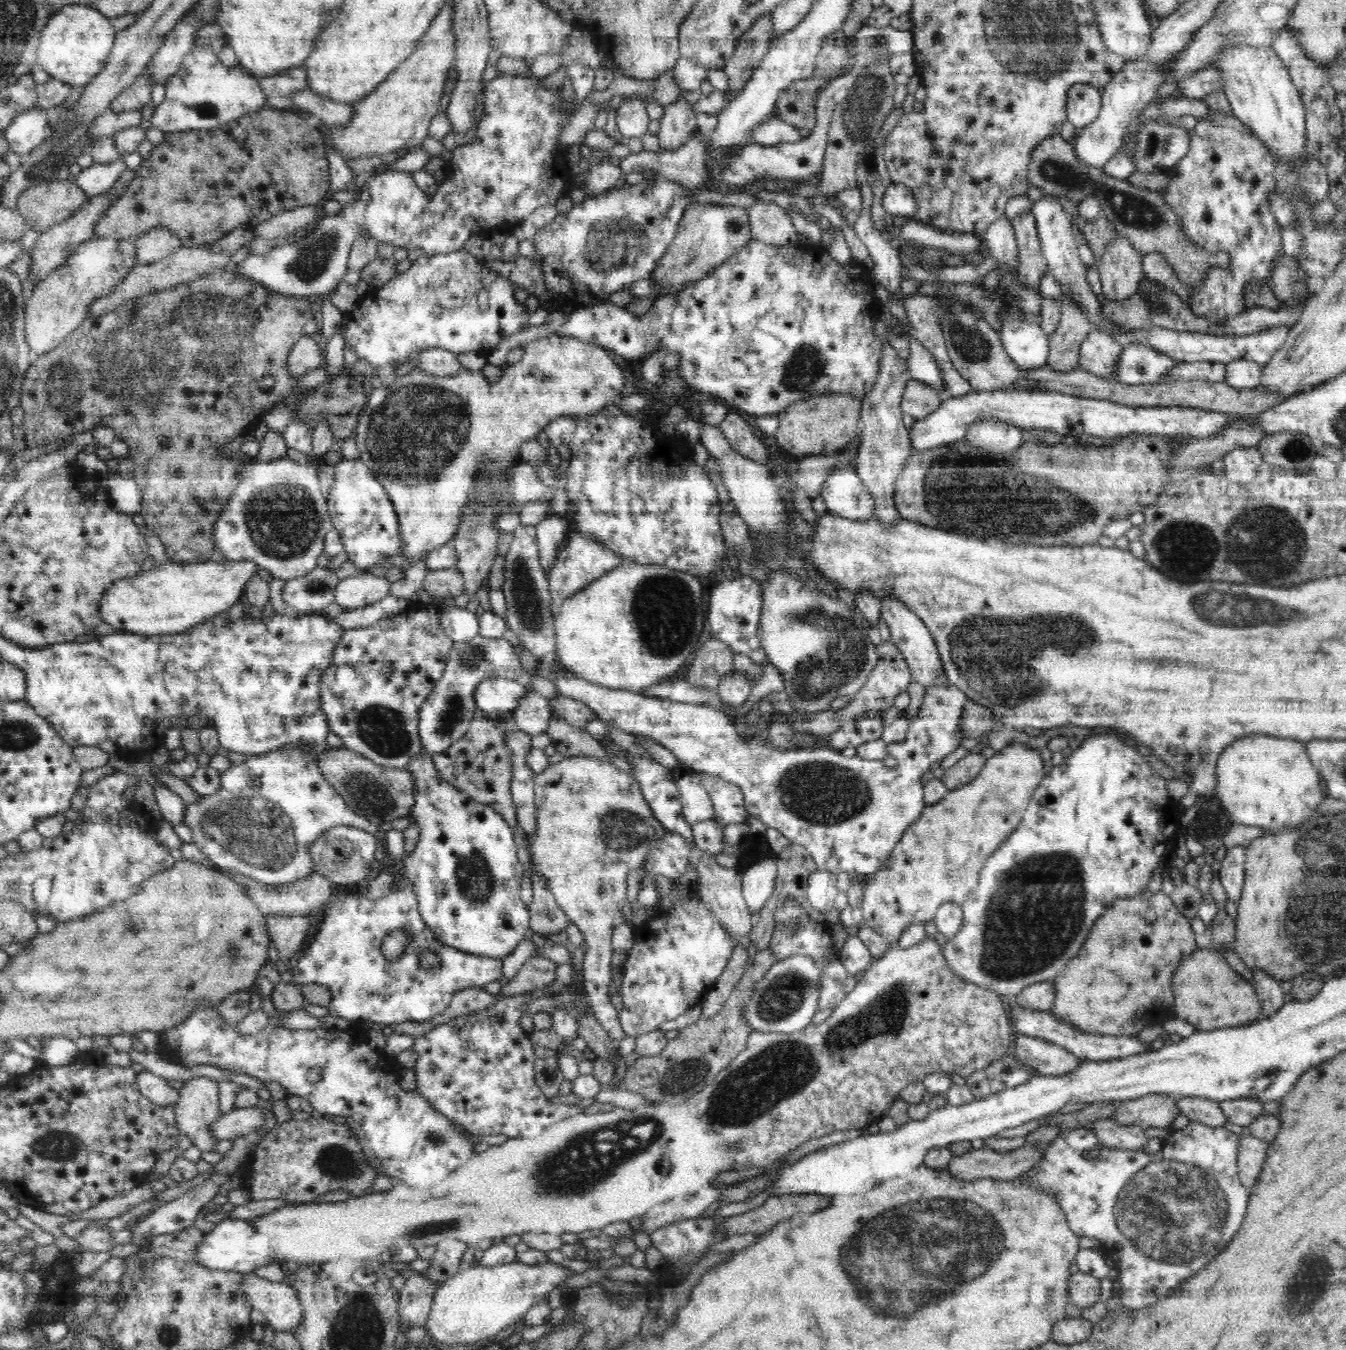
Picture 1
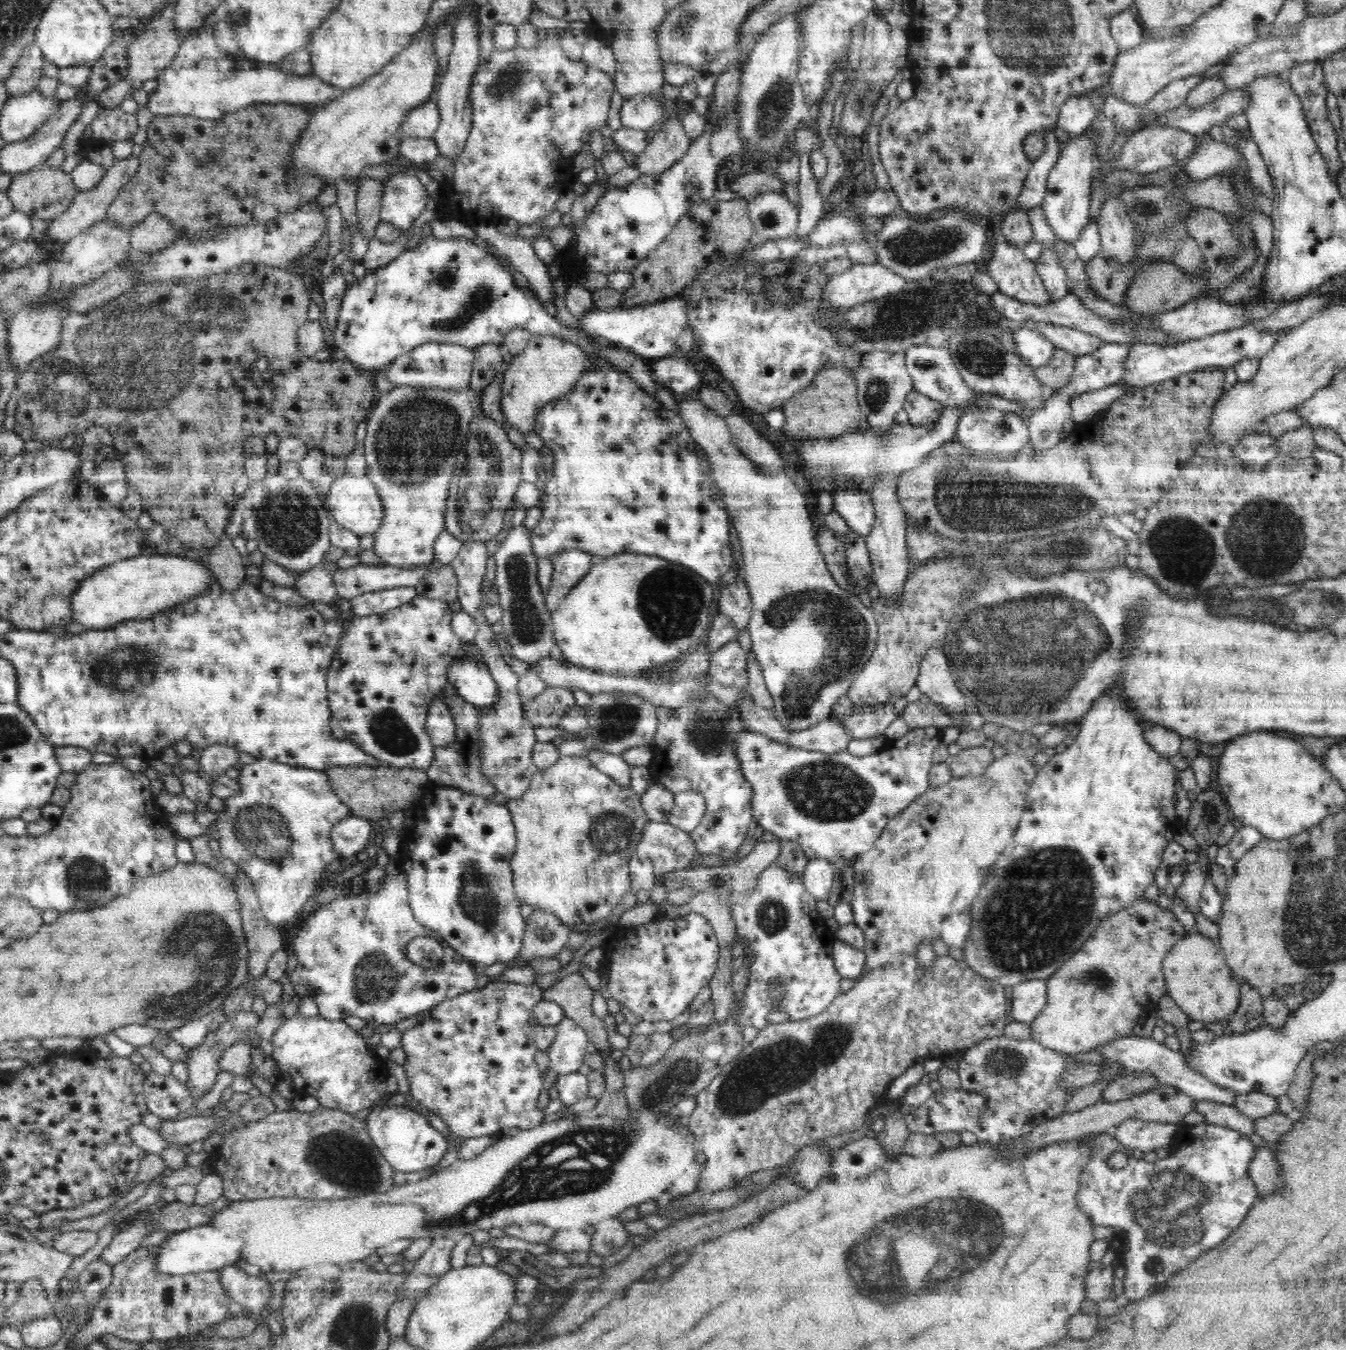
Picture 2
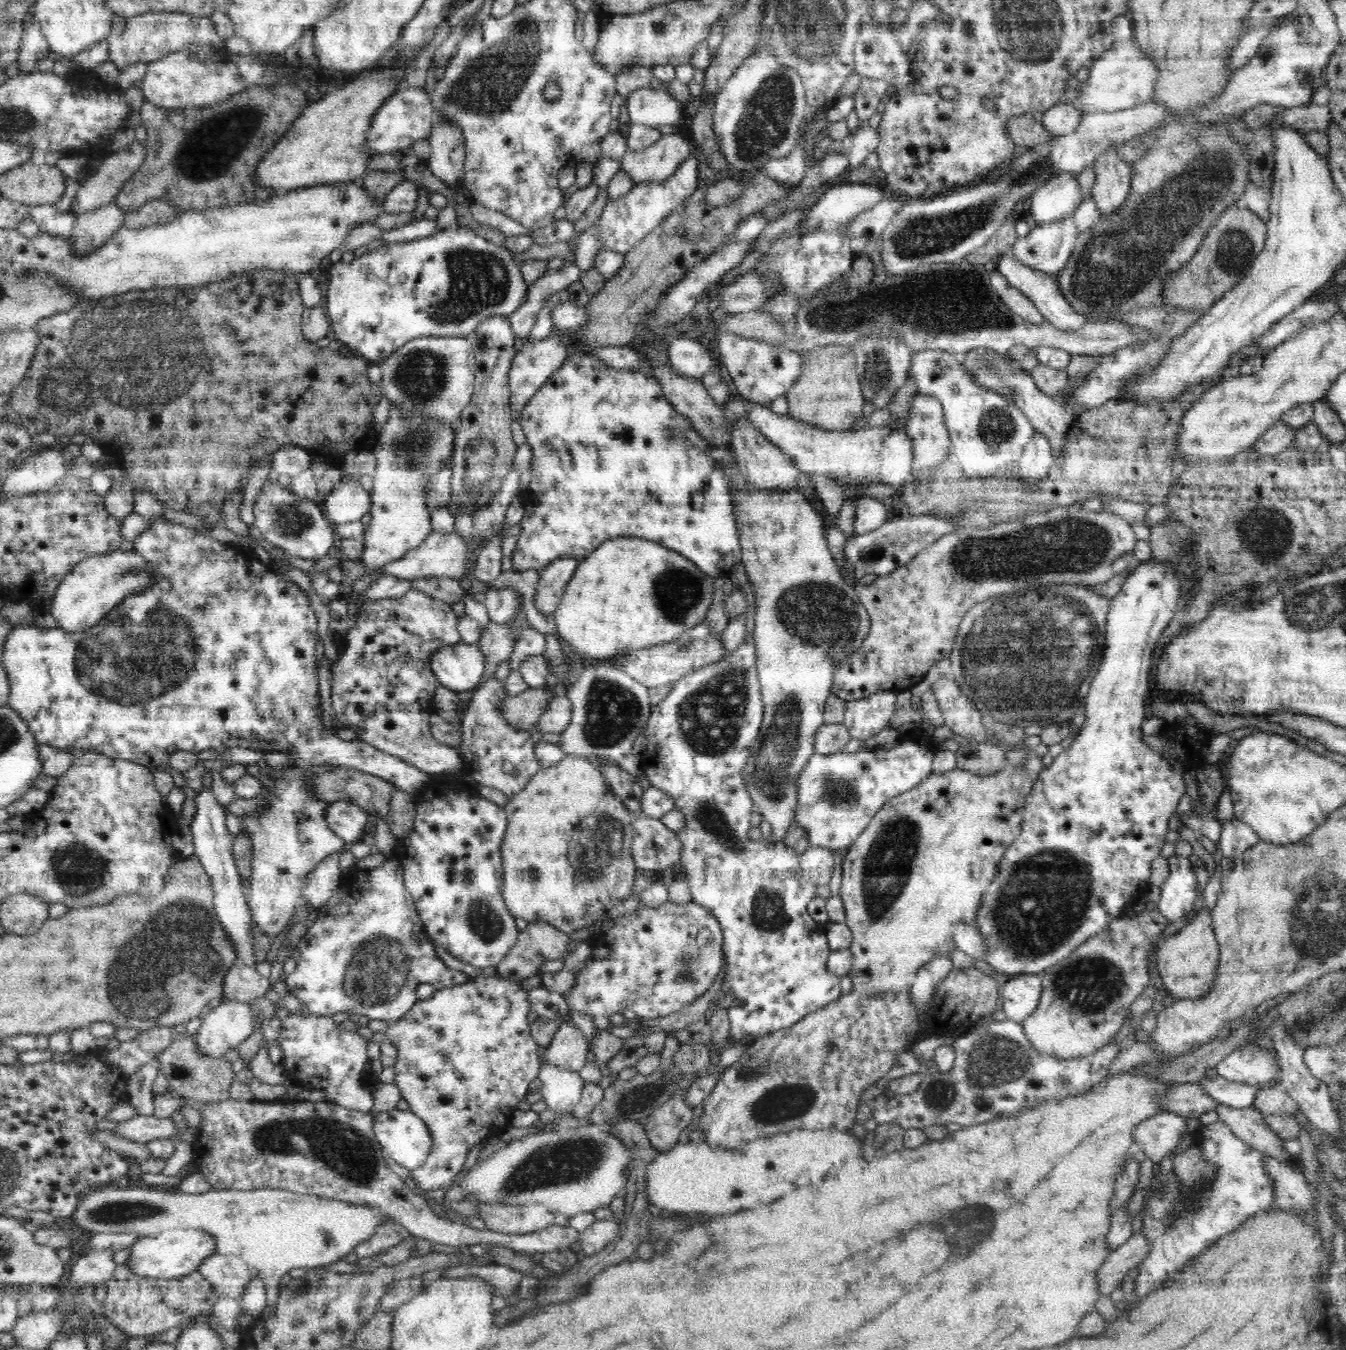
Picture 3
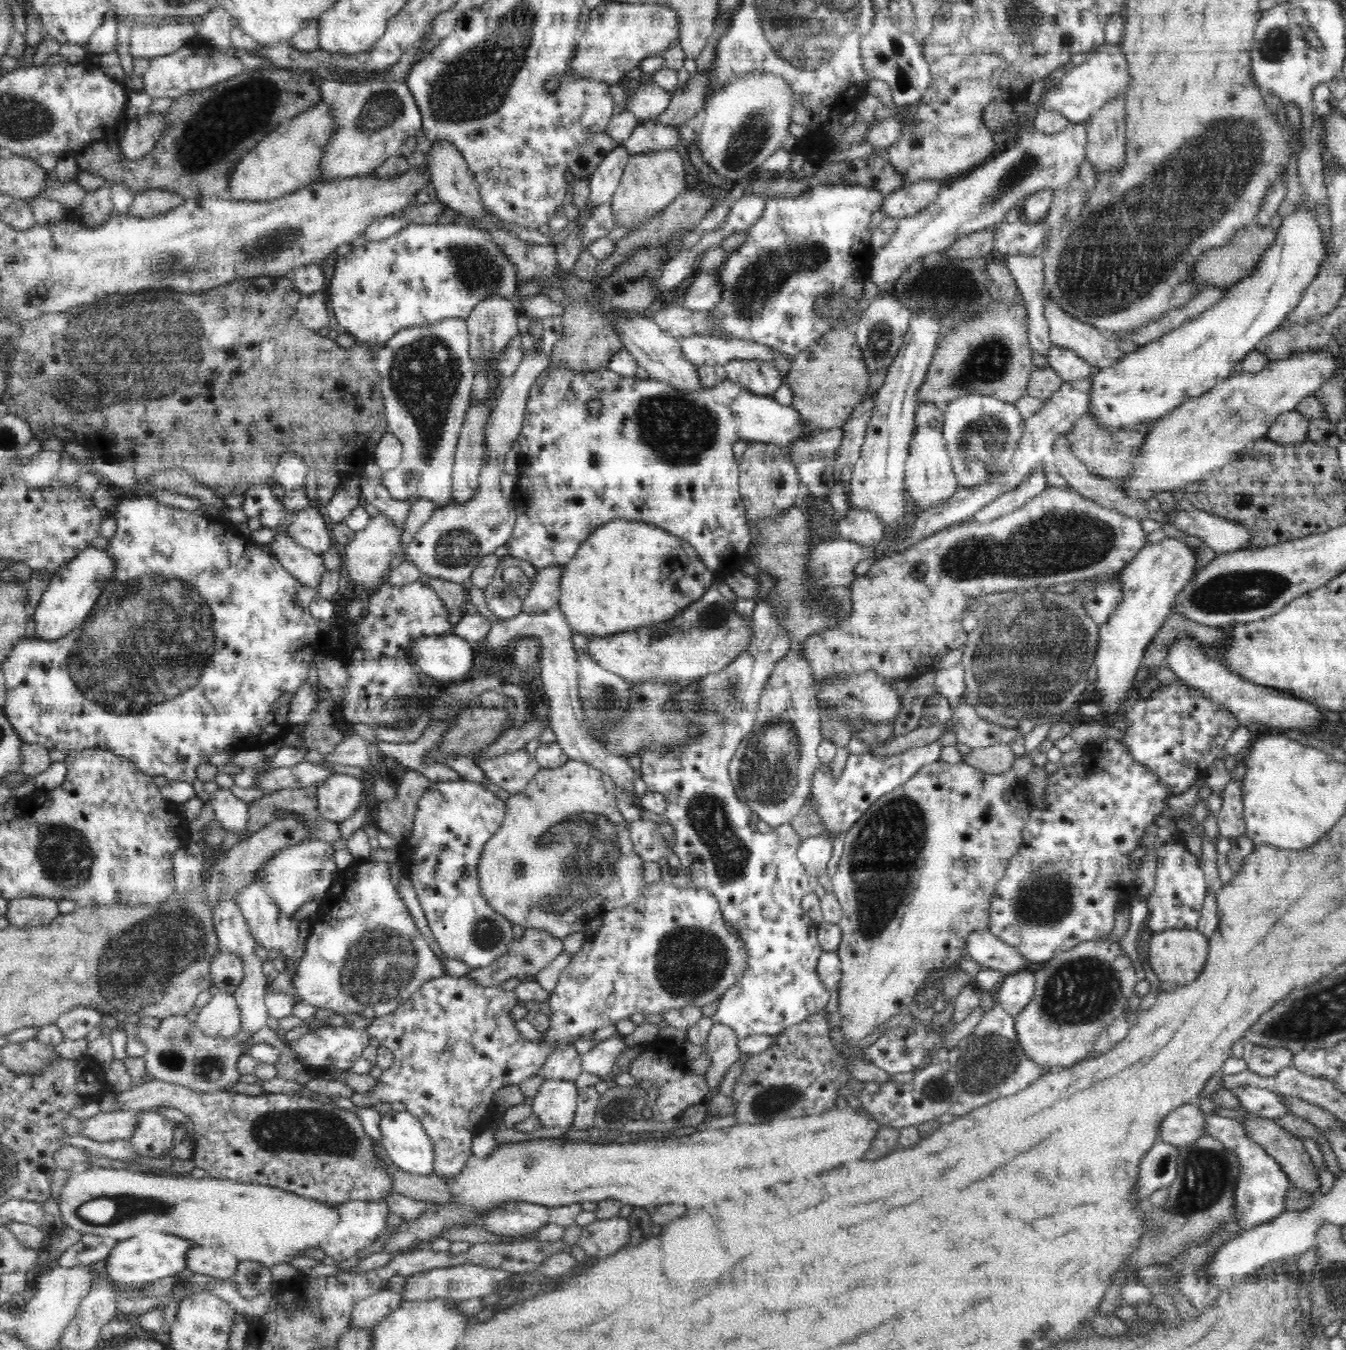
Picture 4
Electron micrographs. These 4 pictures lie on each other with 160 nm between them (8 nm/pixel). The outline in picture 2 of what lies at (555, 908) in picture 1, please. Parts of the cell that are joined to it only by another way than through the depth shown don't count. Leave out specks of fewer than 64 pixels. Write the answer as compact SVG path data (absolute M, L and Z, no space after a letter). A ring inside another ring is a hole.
M537 908L527 920L520 959L532 963L535 959L553 958L567 948L571 928L556 915Z

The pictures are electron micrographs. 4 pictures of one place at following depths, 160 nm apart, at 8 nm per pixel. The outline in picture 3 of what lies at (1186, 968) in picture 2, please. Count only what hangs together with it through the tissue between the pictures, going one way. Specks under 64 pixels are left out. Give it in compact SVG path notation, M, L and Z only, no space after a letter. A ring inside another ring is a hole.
M1203 906L1197 917L1184 926L1174 936L1168 936L1156 956L1157 969L1166 990L1182 1000L1198 1000L1206 996L1216 982L1218 962L1220 962L1220 945L1216 941L1211 923L1211 912Z

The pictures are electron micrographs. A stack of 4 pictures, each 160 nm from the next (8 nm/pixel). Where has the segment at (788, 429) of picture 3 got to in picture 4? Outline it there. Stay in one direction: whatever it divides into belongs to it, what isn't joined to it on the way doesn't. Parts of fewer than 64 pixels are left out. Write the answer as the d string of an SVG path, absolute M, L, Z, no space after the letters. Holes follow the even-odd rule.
M549 366L540 374L530 389L525 404L523 427L517 439L521 447L519 476L510 482L517 520L512 536L505 544L508 554L530 562L537 570L548 566L565 566L575 556L578 547L588 538L589 534L592 534L593 530L614 519L628 519L656 525L658 529L664 529L668 533L688 541L696 549L696 553L700 555L710 571L716 570L720 566L741 563L747 554L747 548L751 545L751 531L747 525L746 509L744 509L739 494L739 464L735 462L733 445L739 440L744 440L772 443L789 449L800 437L812 435L812 431L807 431L811 430L808 424L805 423L800 426L799 420L798 411L790 405L780 404L773 396L753 393L740 383L734 383L727 378L711 387L700 387L695 391L678 391L670 385L665 385L662 381L622 376L606 367L590 370L590 372L573 372L569 368ZM589 400L600 400L602 410L599 415L590 415L587 407Z

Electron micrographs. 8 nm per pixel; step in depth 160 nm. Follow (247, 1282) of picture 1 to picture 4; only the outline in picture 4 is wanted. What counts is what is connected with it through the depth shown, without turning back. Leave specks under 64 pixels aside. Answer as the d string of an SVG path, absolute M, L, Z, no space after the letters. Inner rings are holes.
M194 1245L187 1250L185 1266L198 1274L229 1279L236 1272L238 1261L228 1248Z

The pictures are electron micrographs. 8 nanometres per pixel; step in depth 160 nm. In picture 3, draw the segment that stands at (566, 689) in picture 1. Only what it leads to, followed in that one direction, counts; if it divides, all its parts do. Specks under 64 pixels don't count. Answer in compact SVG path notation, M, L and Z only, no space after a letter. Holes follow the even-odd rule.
M906 737L890 750L853 753L842 750L829 755L815 752L796 778L798 806L792 822L804 827L810 846L844 852L889 798L912 790L932 773L934 751Z

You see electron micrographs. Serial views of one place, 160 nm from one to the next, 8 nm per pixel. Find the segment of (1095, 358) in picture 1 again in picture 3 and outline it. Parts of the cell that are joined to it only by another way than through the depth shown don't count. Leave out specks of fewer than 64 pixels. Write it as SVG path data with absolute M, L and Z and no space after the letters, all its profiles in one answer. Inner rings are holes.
M992 266L989 275L992 288L1012 312L1032 324L1049 323L1044 315L1038 312L1036 305L1020 289L1008 283L1006 277L997 268Z

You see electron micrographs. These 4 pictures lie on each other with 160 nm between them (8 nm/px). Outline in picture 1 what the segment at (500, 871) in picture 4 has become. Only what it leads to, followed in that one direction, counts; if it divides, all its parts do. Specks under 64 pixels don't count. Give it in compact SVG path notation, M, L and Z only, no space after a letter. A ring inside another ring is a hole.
M591 756L562 757L557 763L548 765L546 770L535 774L534 790L536 828L531 835L527 835L531 867L538 876L545 878L547 889L558 906L584 935L586 951L581 974L587 1000L602 1028L618 1043L627 1034L621 1027L619 1013L610 1001L610 986L613 985L612 936L622 919L622 904L627 900L626 876L630 870L642 868L648 852L659 845L667 830L654 816L634 776L620 771L607 760Z

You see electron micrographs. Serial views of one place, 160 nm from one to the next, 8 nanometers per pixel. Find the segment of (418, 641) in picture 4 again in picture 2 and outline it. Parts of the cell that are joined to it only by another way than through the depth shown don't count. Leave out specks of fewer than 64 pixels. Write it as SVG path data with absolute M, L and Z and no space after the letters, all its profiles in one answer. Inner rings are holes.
M458 657L448 667L447 679L458 696L477 708L489 707L498 700L498 685L481 660Z

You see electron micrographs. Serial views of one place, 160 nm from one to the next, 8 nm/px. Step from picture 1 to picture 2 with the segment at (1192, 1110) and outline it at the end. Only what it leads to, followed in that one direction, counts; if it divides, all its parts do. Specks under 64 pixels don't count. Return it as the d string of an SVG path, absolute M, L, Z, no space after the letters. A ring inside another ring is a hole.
M1201 1100L1194 1102L1194 1110L1204 1115L1206 1122L1214 1123L1223 1127L1233 1128L1243 1135L1252 1134L1254 1130L1254 1120L1240 1113L1234 1105L1228 1106L1220 1102L1211 1100Z

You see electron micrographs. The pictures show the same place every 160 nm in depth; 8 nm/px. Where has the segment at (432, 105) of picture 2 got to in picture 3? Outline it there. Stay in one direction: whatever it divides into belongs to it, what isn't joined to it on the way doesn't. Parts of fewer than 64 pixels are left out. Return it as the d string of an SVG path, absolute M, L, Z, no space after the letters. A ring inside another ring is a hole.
M396 90L382 107L377 108L372 122L369 124L367 141L365 142L365 152L369 156L379 156L392 153L395 150L411 147L417 140L428 139L431 133L435 110L432 101L428 97L428 92L423 90Z

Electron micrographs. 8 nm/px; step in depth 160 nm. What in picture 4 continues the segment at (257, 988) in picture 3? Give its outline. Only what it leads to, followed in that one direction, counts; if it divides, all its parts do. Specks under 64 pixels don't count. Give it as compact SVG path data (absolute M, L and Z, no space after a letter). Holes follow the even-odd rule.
M232 952L216 954L210 962L210 977L218 991L234 994L240 982L244 980L244 962Z

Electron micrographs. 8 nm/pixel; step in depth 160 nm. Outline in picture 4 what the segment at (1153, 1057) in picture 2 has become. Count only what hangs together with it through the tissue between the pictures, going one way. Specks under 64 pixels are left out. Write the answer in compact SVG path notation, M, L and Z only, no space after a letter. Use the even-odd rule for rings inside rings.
M1236 1086L1230 1091L1240 1099L1240 1106L1256 1116L1276 1120L1289 1113L1284 1095L1271 1090L1256 1086Z

